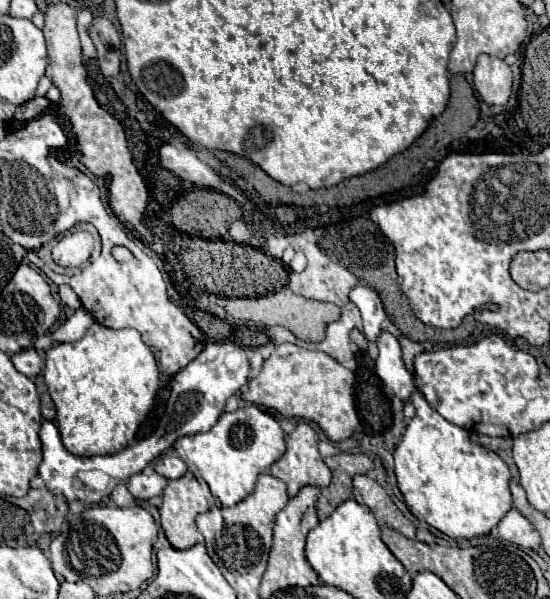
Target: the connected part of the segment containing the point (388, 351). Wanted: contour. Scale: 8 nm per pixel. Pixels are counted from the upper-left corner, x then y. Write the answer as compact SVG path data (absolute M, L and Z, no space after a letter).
M382 331L380 337L376 339L376 345L378 345L376 359L378 377L394 391L394 395L398 395L402 401L408 401L414 389L414 379L404 367L398 337L392 335L390 331Z

